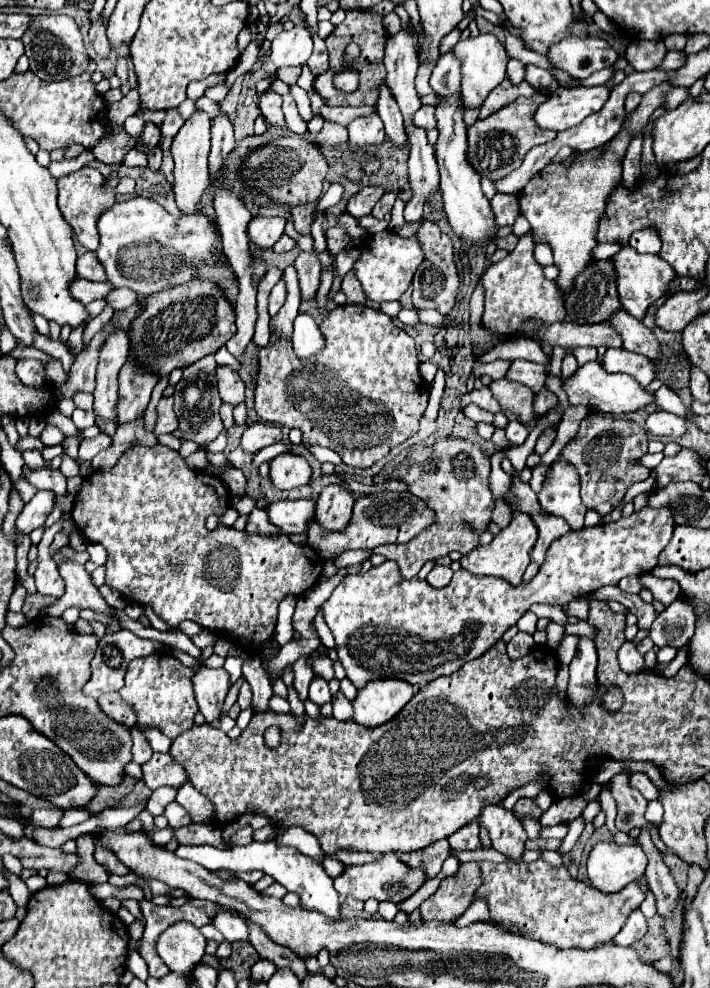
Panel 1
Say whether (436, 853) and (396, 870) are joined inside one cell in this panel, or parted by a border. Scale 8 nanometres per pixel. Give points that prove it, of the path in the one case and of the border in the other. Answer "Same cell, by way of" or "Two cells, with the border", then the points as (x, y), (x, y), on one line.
Two cells, with the border (396, 853), (401, 862), (407, 864), (409, 868), (423, 870), (423, 872), (425, 872), (425, 874), (428, 876), (428, 878)

